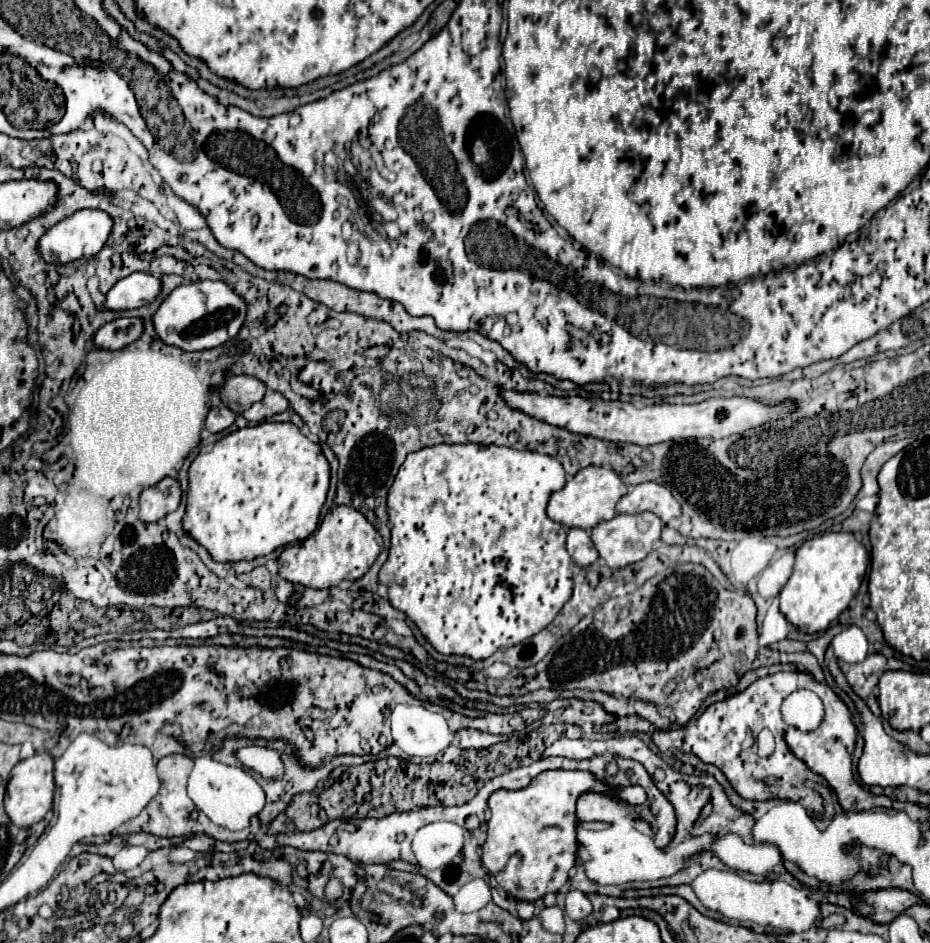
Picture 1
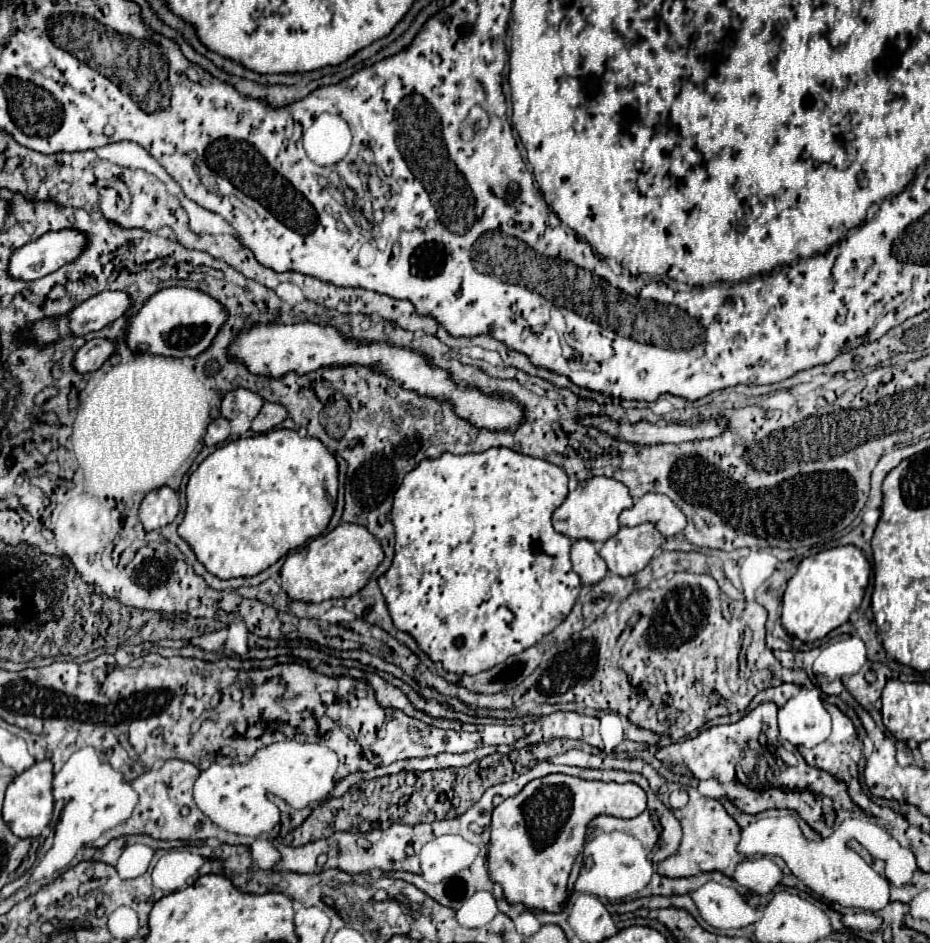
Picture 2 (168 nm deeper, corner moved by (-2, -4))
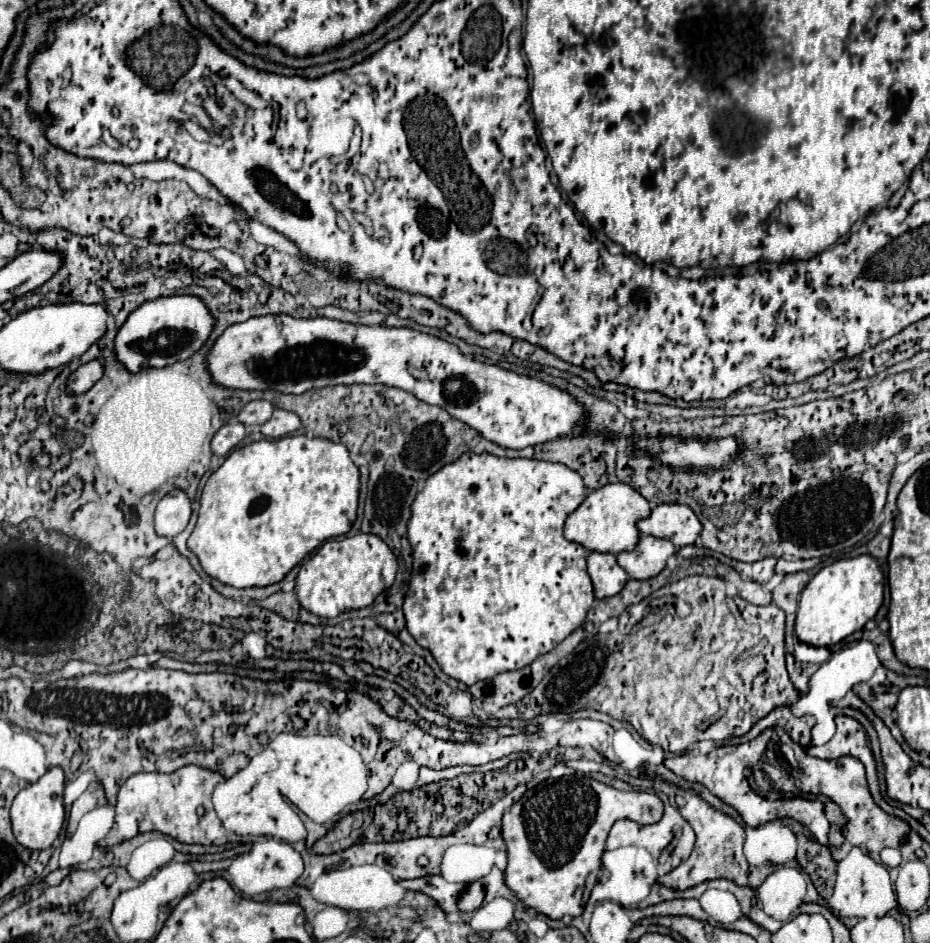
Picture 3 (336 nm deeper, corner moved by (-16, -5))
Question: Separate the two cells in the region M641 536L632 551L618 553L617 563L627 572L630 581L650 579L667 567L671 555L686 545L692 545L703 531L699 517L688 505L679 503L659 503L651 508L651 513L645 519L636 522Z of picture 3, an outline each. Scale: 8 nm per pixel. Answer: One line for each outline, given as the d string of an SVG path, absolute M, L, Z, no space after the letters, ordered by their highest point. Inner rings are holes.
M659 503L645 519L636 522L640 534L670 539L677 550L692 545L703 531L699 517L688 505Z
M641 534L632 551L622 551L616 557L629 580L635 581L650 579L661 573L667 567L668 558L675 554L677 547L670 539Z

